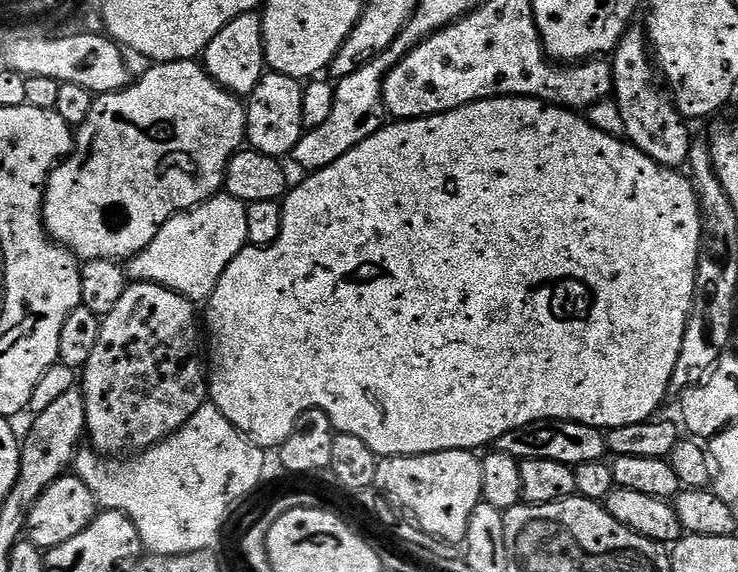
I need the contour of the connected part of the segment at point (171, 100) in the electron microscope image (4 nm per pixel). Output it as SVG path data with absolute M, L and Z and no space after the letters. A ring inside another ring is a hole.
M179 60L165 64L153 63L149 72L135 77L133 83L120 92L105 92L97 95L86 122L78 125L74 132L74 151L66 160L60 161L48 176L48 185L44 188L44 228L55 243L73 252L77 260L119 260L127 261L139 252L146 250L158 234L161 226L172 216L188 209L196 208L223 189L224 175L230 158L241 151L248 131L248 114L241 97L221 88L218 82L204 69L203 63L196 60Z

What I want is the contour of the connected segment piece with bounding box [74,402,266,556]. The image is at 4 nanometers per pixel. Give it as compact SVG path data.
M206 402L198 410L198 414L194 414L194 418L190 418L190 422L186 422L186 426L179 428L174 435L167 436L161 444L155 444L152 448L146 449L145 452L133 455L131 458L114 459L100 455L95 450L81 450L76 453L74 461L75 475L90 488L90 494L94 494L97 505L101 509L110 512L121 512L130 518L130 522L134 522L134 526L138 530L140 540L144 543L145 549L153 556L188 556L192 552L207 552L215 549L217 546L216 539L220 536L220 531L224 528L224 523L228 520L228 515L232 512L232 507L239 500L244 500L256 487L260 484L260 479L264 476L264 456L265 449L257 448L248 437L243 436L237 428L232 425L220 413L211 402Z

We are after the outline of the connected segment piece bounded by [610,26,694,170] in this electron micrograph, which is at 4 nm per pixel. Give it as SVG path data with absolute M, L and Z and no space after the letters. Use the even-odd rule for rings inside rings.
M629 27L610 56L612 90L618 110L622 114L624 136L628 143L642 150L642 154L646 154L654 162L664 168L676 170L687 165L694 140L693 137L688 137L689 125L672 103L658 75L645 29L636 27Z

